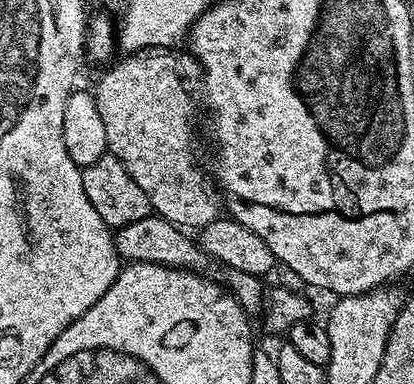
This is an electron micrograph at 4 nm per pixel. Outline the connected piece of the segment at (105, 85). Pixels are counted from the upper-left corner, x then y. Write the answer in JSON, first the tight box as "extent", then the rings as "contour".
{"extent":[94,46,222,228],"contour":[[[158,46],[125,53],[121,62],[113,61],[107,67],[109,70],[94,85],[94,93],[98,113],[106,127],[108,153],[120,161],[126,172],[130,172],[134,184],[146,192],[146,200],[150,200],[153,211],[177,227],[199,228],[221,217],[222,202],[214,193],[206,174],[204,179],[196,163],[196,150],[192,147],[192,98],[188,95],[184,77],[197,73],[198,63],[191,53],[179,54],[178,50],[171,46]]]}

